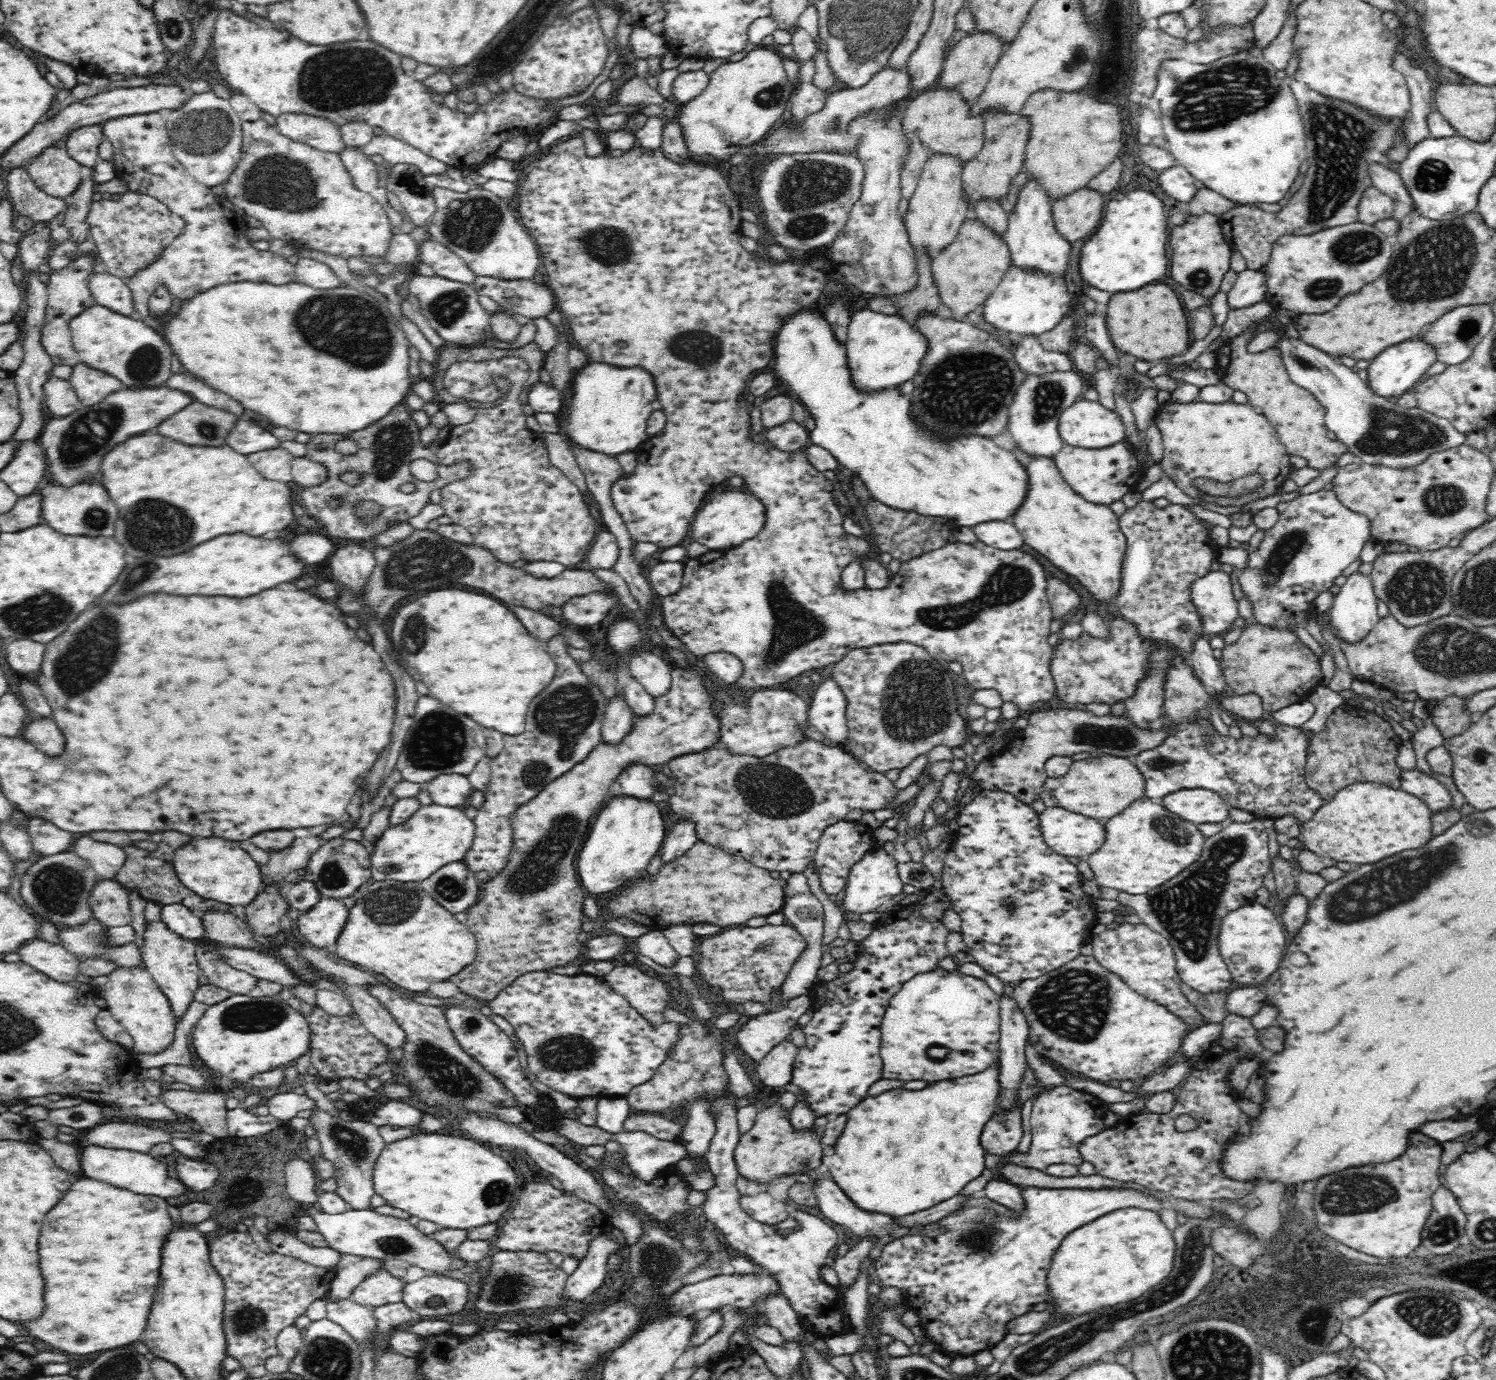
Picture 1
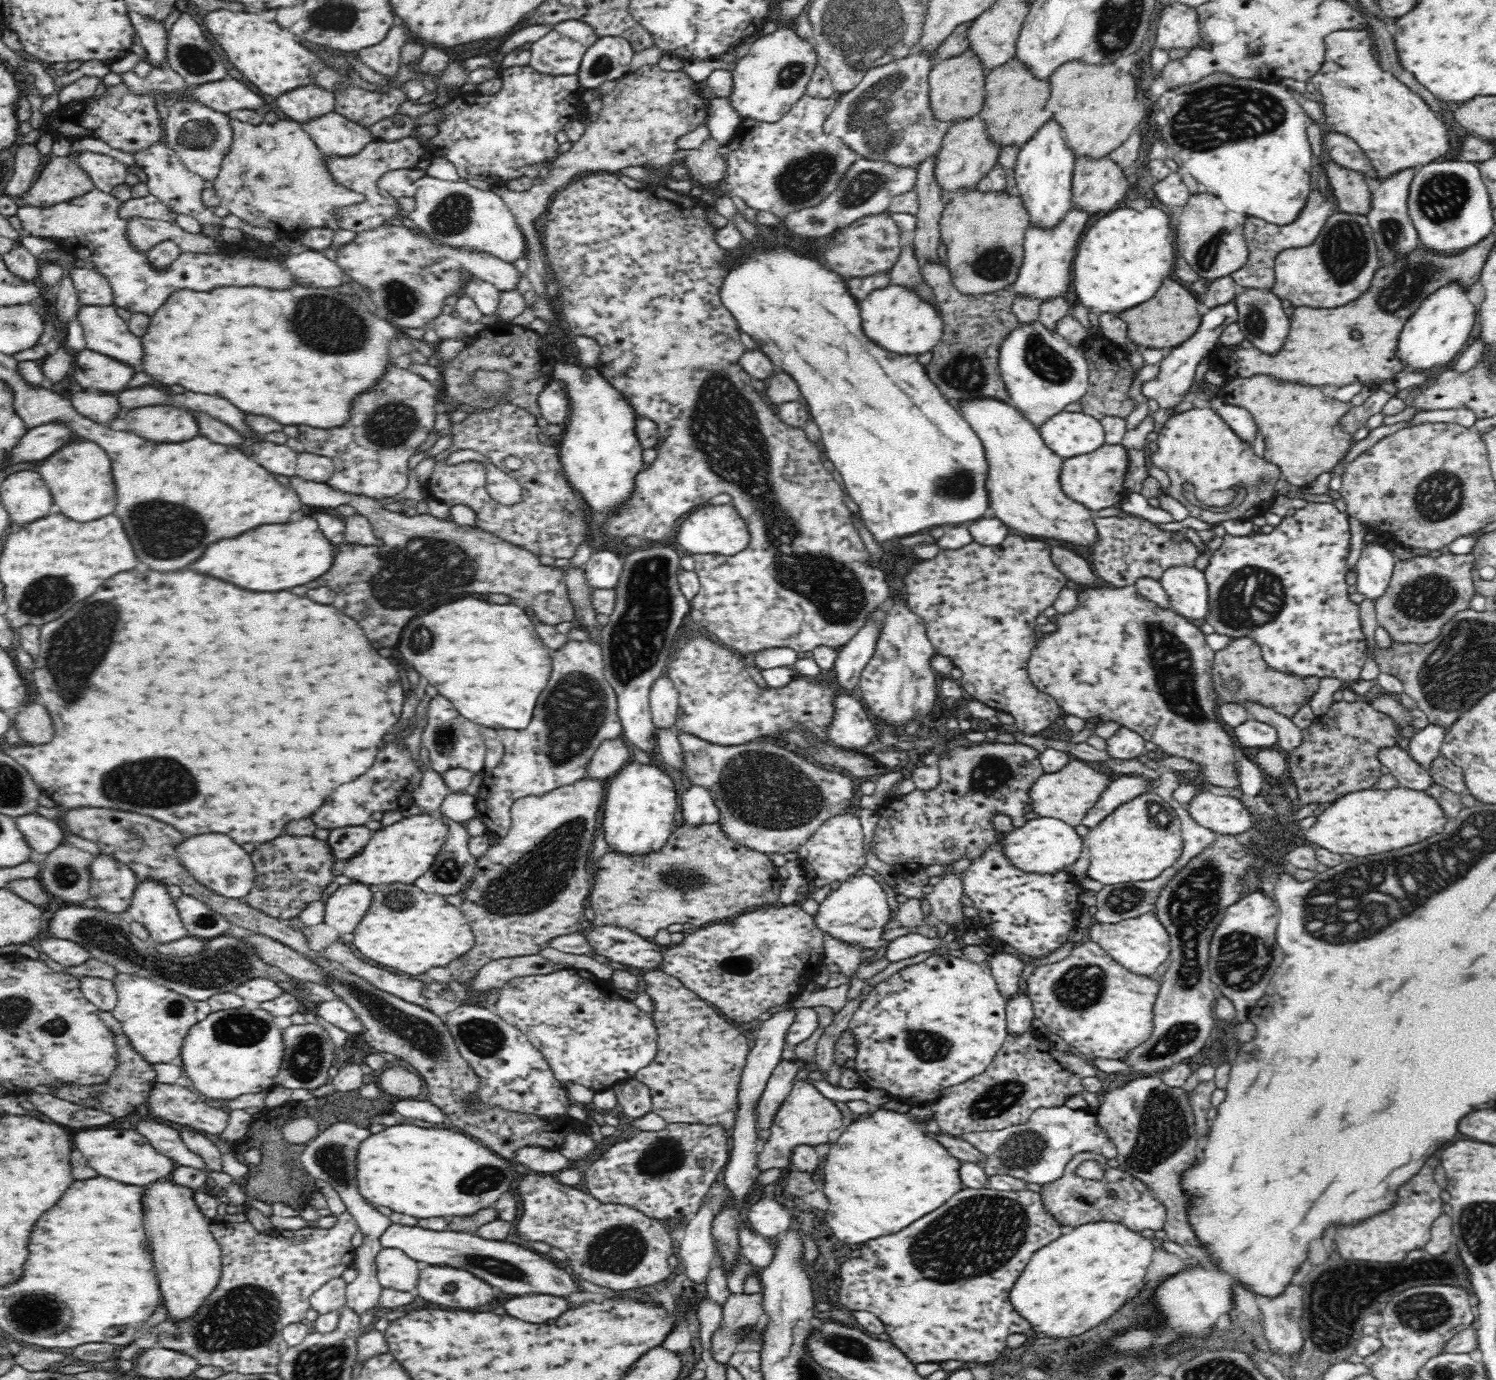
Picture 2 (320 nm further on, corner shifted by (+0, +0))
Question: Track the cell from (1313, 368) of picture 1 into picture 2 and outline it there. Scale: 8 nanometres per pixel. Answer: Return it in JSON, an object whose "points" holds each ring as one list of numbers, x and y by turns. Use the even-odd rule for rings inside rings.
{"points":[[1248,287,1239,290,1234,299,1238,303,1237,322,1240,324,1245,339,1252,342,1252,346,1264,354,1270,354,1270,356,1280,354,1291,330,1291,318,1284,313,1281,301,1270,294,1269,289]]}

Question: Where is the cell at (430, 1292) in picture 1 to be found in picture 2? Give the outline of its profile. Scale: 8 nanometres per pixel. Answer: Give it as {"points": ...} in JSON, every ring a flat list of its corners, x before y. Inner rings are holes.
{"points":[[421,1267,415,1288,424,1302,446,1308,476,1308,494,1298,492,1286,455,1268]]}

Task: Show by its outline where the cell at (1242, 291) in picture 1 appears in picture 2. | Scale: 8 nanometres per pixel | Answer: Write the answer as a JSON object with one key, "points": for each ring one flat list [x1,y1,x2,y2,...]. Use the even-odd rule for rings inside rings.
{"points":[[1236,299,1215,306,1214,310,1210,310,1208,314,1204,314,1198,332,1196,332,1188,342,1184,342,1184,344,1180,344,1178,348,1174,348,1174,350,1159,363,1159,373,1154,379,1142,384,1142,394,1148,399,1155,399,1159,408,1175,409,1180,402,1184,401,1188,390,1190,390,1190,386,1193,384,1192,380,1194,380,1198,362,1200,362,1204,356,1210,356,1214,350,1218,350,1218,348,1222,346,1222,344,1220,344,1222,332,1226,330,1228,324,1237,322,1238,317,1238,303,1236,303]]}

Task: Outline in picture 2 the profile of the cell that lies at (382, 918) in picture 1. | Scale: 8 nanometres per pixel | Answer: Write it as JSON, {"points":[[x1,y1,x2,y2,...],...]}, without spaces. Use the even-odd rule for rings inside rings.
{"points":[[404,883,380,885,353,933,351,943,364,958,410,976,424,974,436,966,447,967,475,944,468,919,458,906,452,906,440,894,428,894,414,884]]}

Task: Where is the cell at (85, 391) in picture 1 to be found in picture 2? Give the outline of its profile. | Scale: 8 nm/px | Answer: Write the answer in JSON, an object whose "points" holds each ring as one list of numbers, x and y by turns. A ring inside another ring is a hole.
{"points":[[88,349,77,354,73,365,76,382,87,390,96,388,102,392,118,392,126,388,134,374,132,368]]}

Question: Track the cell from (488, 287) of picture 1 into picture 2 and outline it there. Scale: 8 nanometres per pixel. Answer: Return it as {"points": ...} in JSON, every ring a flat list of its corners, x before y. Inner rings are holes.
{"points":[[384,225,357,233,354,240,342,245,336,261,346,277,350,277,368,291,373,309,401,331,403,328,425,327,436,318,445,299,459,295,464,272,487,280,501,292,518,290,520,273,512,264,486,253,469,253,439,244,403,225]]}

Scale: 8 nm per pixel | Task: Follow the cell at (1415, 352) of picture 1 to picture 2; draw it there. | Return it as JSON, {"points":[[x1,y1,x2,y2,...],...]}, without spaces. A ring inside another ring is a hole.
{"points":[[1460,285,1444,286,1422,302,1420,308,1408,319,1400,331,1396,358,1412,372,1445,368,1470,342,1470,331,1476,322,1476,310,1468,300,1468,291]]}

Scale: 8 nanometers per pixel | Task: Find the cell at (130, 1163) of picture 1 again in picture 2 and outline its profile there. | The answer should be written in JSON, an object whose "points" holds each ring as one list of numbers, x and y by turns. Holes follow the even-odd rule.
{"points":[[133,1128,130,1132,122,1130,88,1130,78,1132,74,1136,76,1148,84,1154,86,1160,90,1160,90,1166,106,1178,124,1182,124,1184,136,1184,136,1186,148,1186,158,1182,160,1178,166,1178,174,1170,174,1162,171,1159,158,1154,144,1136,140,1136]]}

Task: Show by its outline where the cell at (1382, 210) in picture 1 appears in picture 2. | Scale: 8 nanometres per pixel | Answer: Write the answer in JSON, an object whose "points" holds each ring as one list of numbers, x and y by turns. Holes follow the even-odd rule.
{"points":[[1329,159,1324,164,1339,211,1367,216,1372,209,1372,182,1362,173,1342,168]]}

